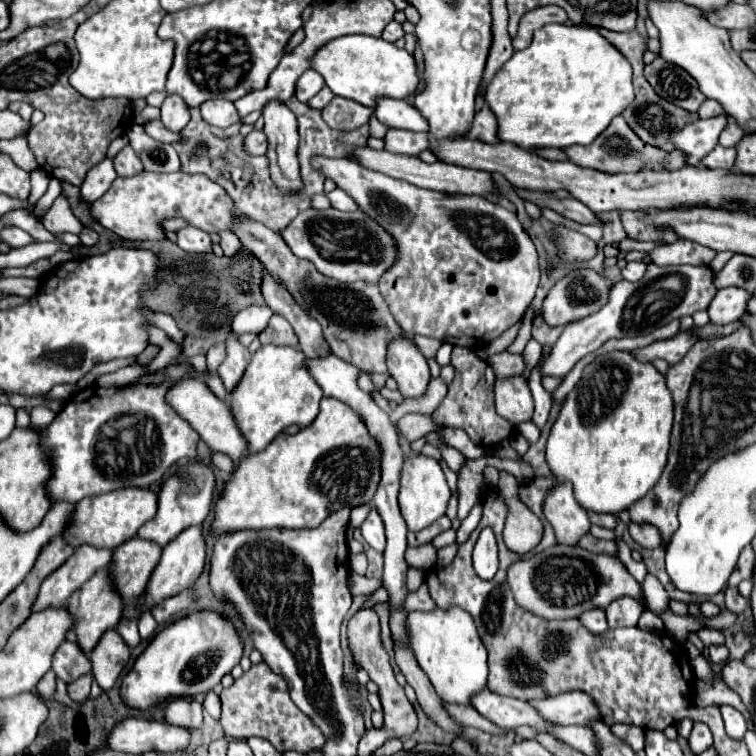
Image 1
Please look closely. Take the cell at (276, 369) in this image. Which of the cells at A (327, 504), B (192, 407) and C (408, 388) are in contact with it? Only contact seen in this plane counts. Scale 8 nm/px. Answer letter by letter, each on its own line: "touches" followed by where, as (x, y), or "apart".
A: touches (316, 416)
B: touches (238, 426)
C: apart

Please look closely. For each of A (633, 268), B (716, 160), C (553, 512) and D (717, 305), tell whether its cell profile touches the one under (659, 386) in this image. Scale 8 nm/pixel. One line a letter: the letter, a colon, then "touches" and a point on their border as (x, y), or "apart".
A: apart
B: apart
C: touches (573, 494)
D: apart

